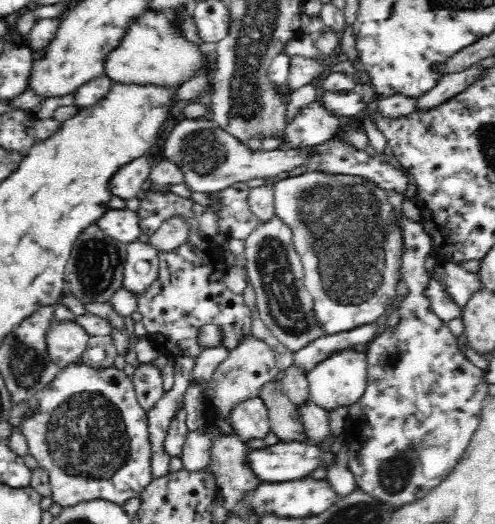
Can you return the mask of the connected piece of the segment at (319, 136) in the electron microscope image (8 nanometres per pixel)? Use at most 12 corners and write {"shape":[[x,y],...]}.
{"shape":[[320,100],[305,105],[286,127],[289,149],[335,137],[343,119]]}

